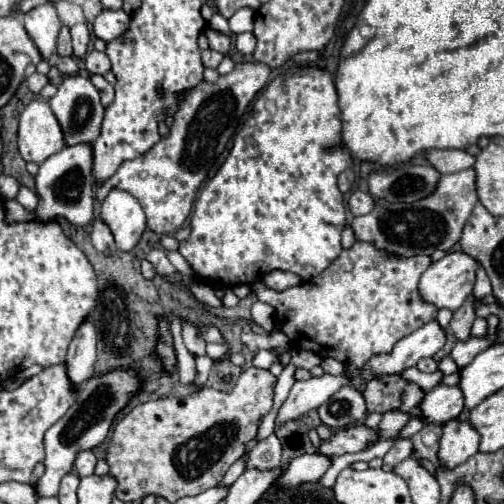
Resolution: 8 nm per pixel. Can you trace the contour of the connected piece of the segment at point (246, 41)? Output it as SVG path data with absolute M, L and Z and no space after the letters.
M246 32L246 34L238 34L238 38L236 38L236 48L238 48L238 52L242 52L244 56L252 56L252 52L254 52L254 48L256 48L256 36L252 34L252 32Z

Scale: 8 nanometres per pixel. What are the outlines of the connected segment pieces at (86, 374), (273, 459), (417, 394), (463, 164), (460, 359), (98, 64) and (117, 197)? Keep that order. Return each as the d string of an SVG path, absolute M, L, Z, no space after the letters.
M86 318L76 330L68 346L66 358L68 376L76 388L94 374L94 360L96 360L96 326L92 318Z
M270 434L266 440L262 440L252 452L248 460L248 468L264 470L264 468L274 468L280 464L280 454L282 454L282 444L276 434Z
M408 384L406 392L404 392L404 398L402 398L400 410L410 412L410 414L418 414L418 404L420 404L420 400L422 400L422 390L420 390L416 384Z
M428 150L426 158L440 174L460 172L472 168L476 162L476 158L466 150Z
M470 338L468 342L456 342L454 350L450 352L450 356L454 358L454 362L458 364L458 368L464 368L466 364L470 364L470 360L474 360L474 356L478 352L482 352L482 348L488 348L492 344L492 338Z
M92 50L92 52L86 54L84 62L86 62L86 68L88 68L90 74L102 74L104 76L106 72L110 72L110 60L104 52Z
M112 190L106 196L106 200L102 202L100 216L112 230L118 250L124 250L124 252L132 250L138 244L146 228L142 206L138 204L138 200L134 200L134 196L122 190Z

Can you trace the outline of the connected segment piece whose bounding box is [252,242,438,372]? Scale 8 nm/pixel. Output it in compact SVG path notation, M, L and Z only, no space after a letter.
M354 242L352 248L342 250L334 264L330 264L320 276L308 282L278 292L268 288L262 280L258 280L252 284L252 290L260 302L274 306L278 328L290 338L292 348L314 352L320 358L334 358L344 364L346 372L354 372L362 370L372 356L390 354L398 340L402 340L404 336L438 316L438 308L426 302L418 292L420 276L430 266L430 262L430 256L424 254L402 258L376 248L372 242Z

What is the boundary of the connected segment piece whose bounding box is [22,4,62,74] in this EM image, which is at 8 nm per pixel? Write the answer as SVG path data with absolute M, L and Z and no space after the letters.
M52 4L36 6L36 8L32 8L30 12L22 14L22 22L24 22L26 32L30 34L30 38L34 40L36 48L40 50L40 54L42 54L42 58L44 58L44 60L36 66L38 72L48 74L50 64L48 64L46 56L50 56L50 54L56 50L56 38L58 38L60 26L62 26L62 22L58 20L56 8L54 8Z

